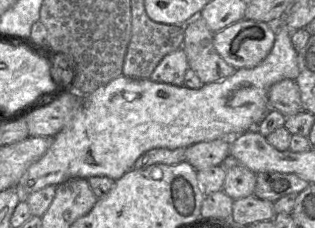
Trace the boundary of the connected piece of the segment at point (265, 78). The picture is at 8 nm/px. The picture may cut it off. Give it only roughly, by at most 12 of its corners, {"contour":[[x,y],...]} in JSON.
{"contour":[[282,20],[254,68],[199,89],[123,75],[85,95],[21,196],[120,179],[155,148],[257,128],[299,75]]}

